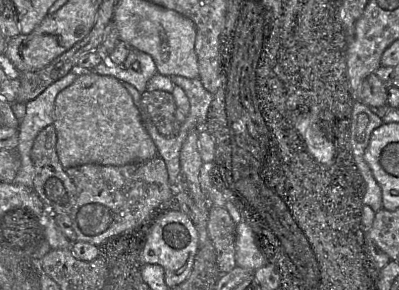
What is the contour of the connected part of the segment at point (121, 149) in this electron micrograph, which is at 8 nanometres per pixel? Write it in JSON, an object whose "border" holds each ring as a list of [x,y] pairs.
{"border":[[[92,71],[78,75],[71,85],[56,96],[53,119],[57,135],[56,152],[64,169],[84,164],[123,166],[145,162],[158,156],[156,145],[143,124],[132,96],[114,77],[102,76]]]}

